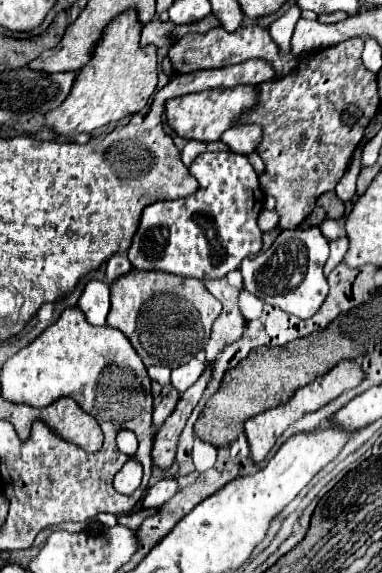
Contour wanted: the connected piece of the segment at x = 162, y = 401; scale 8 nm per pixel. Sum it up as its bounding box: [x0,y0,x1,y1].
[152,387,180,427]

